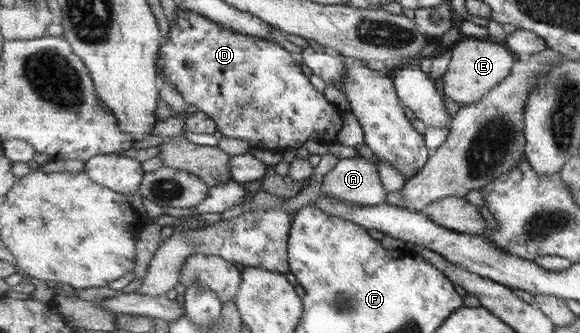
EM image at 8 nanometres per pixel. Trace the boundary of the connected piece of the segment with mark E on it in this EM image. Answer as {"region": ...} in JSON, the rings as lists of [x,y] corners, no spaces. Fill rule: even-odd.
{"region":[[[467,37],[452,47],[452,60],[448,72],[443,76],[445,97],[461,105],[480,102],[504,79],[512,74],[518,56],[506,45],[486,39]]]}

